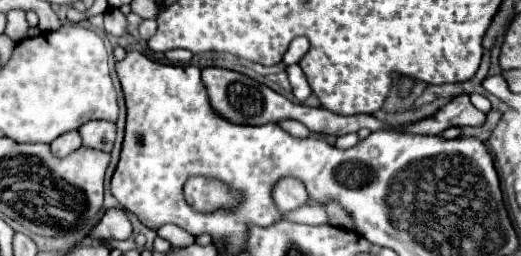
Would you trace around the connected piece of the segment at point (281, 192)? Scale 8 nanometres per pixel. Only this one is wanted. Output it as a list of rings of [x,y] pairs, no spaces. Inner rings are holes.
[[[294,177],[278,179],[278,183],[272,189],[272,197],[274,197],[274,203],[276,203],[280,213],[296,209],[296,207],[300,207],[300,205],[304,205],[308,201],[306,187]]]

